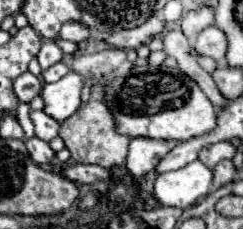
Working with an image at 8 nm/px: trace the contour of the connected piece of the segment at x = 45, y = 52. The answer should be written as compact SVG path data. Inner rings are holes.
M44 40L44 42L42 42L42 48L40 48L40 52L38 52L38 62L40 62L42 70L46 70L46 68L50 68L52 64L60 62L62 56L64 56L64 52L62 52L52 40Z

